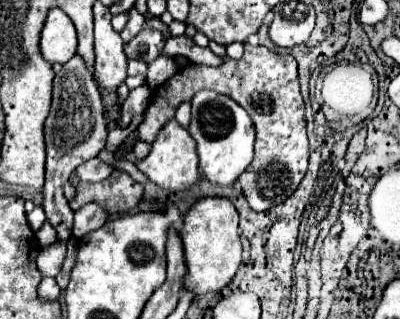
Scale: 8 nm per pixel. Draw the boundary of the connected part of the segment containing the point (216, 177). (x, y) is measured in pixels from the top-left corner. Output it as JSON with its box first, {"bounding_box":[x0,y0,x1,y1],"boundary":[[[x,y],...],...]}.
{"bounding_box":[188,89,254,185],"boundary":[[[202,89],[192,97],[192,121],[188,133],[196,141],[200,173],[216,185],[232,185],[250,165],[254,155],[254,123],[246,111],[226,95]]]}

